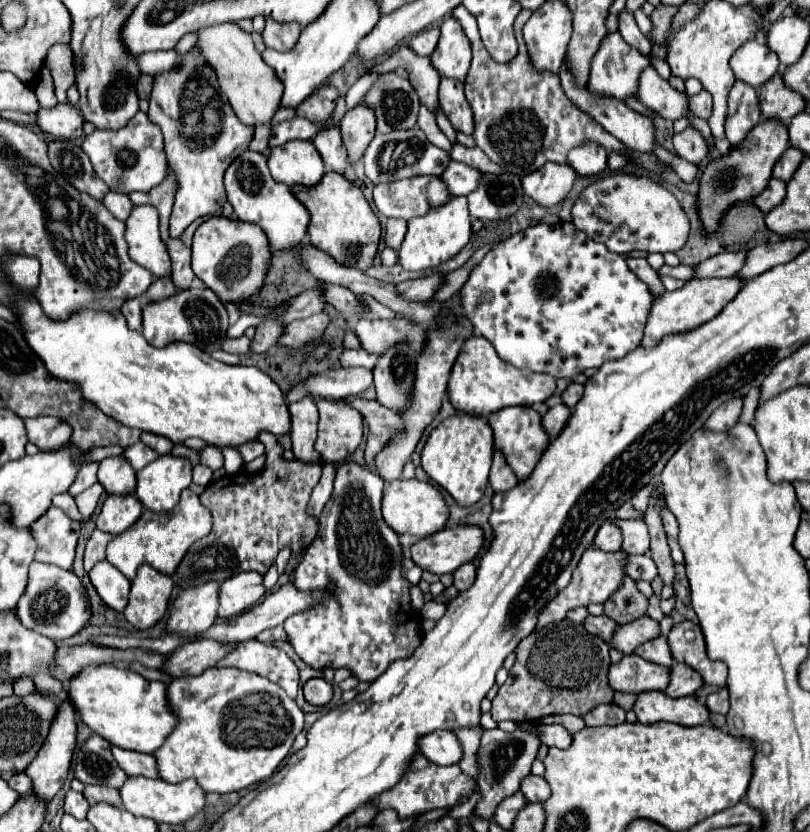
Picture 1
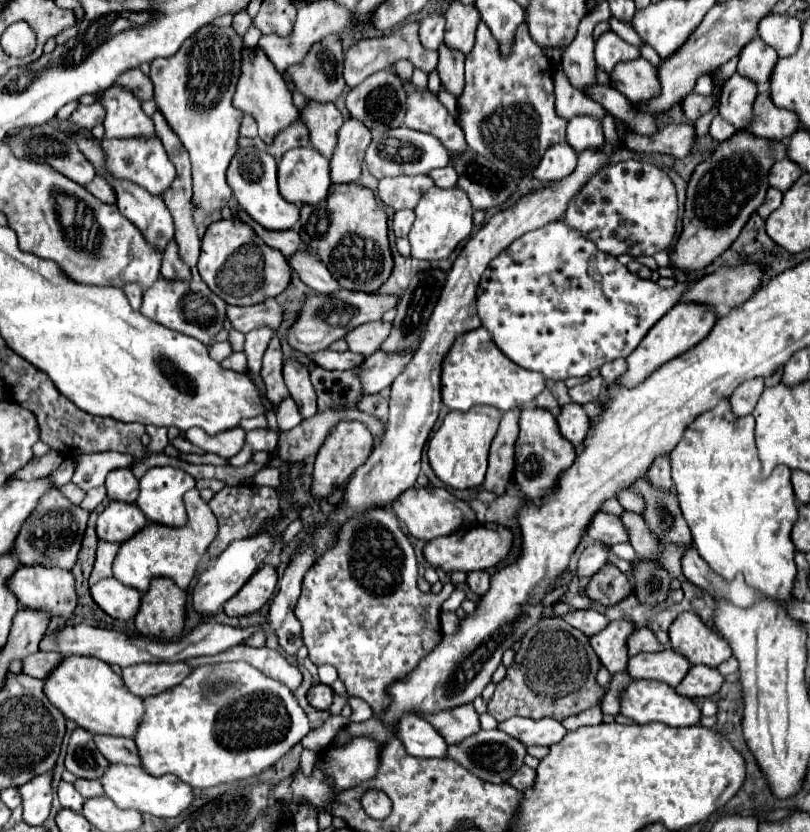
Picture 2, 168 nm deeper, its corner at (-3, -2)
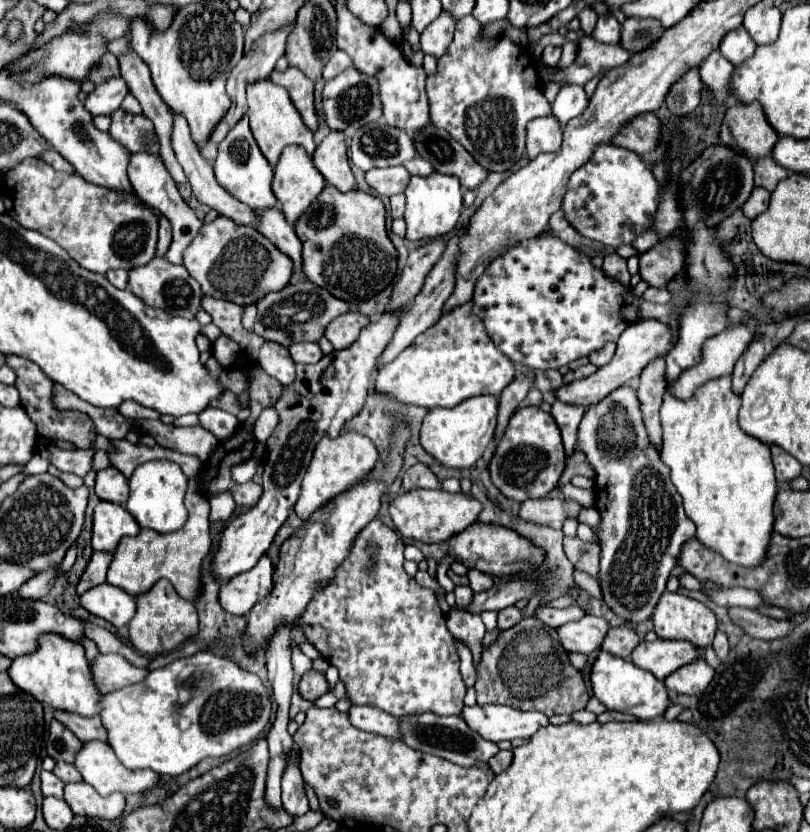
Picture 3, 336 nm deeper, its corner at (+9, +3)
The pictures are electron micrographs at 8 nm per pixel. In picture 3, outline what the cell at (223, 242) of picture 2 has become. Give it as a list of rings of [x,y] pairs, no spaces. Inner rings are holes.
[[[218,215],[212,223],[202,225],[198,237],[190,243],[190,249],[186,249],[184,267],[200,283],[204,295],[236,305],[250,305],[272,291],[284,289],[290,283],[294,263],[254,227],[238,225]]]

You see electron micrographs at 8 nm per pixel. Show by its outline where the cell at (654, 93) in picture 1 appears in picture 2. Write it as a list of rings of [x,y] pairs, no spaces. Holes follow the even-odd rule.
[[[642,56],[636,58],[634,62],[618,64],[610,78],[612,86],[618,88],[634,104],[646,104],[652,98],[658,98],[662,90],[658,70]]]

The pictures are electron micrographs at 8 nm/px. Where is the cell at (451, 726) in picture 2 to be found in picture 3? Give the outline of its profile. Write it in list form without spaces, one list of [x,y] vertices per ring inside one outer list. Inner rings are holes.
[[[370,521],[350,557],[338,567],[334,581],[310,601],[310,609],[298,623],[308,641],[322,653],[322,657],[340,671],[350,701],[356,705],[372,705],[394,717],[432,711],[438,715],[460,715],[466,685],[460,675],[460,657],[456,641],[446,627],[446,617],[438,607],[436,595],[420,587],[414,577],[404,571],[404,543],[402,537],[382,521]]]

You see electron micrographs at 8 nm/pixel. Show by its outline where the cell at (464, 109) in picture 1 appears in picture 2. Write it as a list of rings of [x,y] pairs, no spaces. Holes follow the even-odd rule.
[[[440,46],[440,62],[438,62],[438,74],[442,86],[458,98],[464,90],[464,58],[462,54],[454,54],[452,50],[446,50],[446,46]]]

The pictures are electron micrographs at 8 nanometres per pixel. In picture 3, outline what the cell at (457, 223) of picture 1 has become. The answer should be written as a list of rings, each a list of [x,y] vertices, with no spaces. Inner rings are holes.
[[[432,171],[428,177],[414,175],[406,187],[406,237],[408,239],[424,239],[424,237],[442,237],[450,233],[462,211],[462,187],[458,177],[444,175]]]

